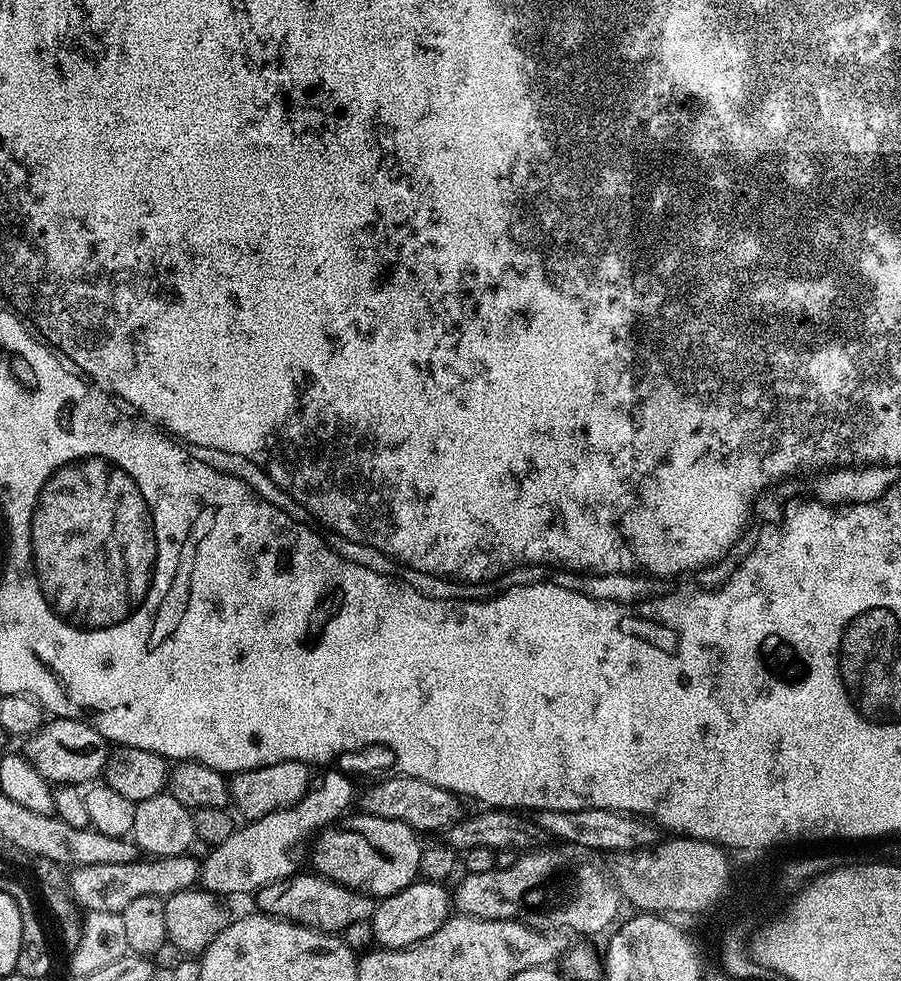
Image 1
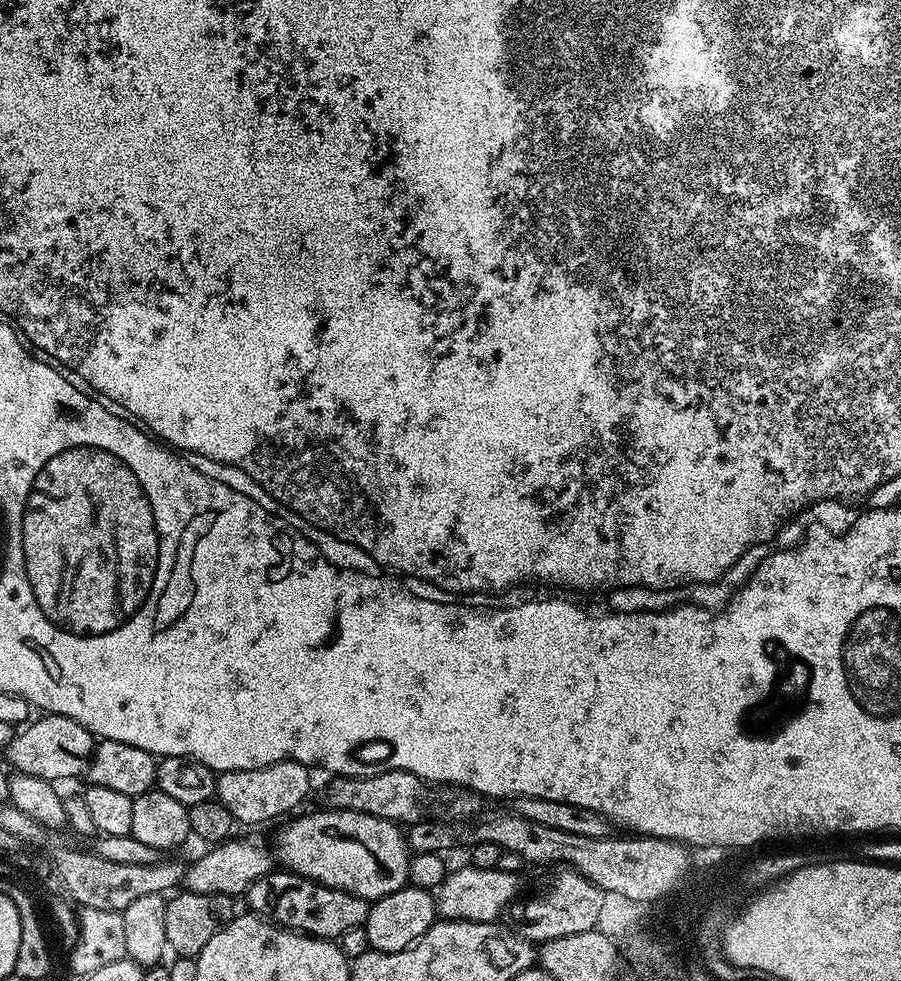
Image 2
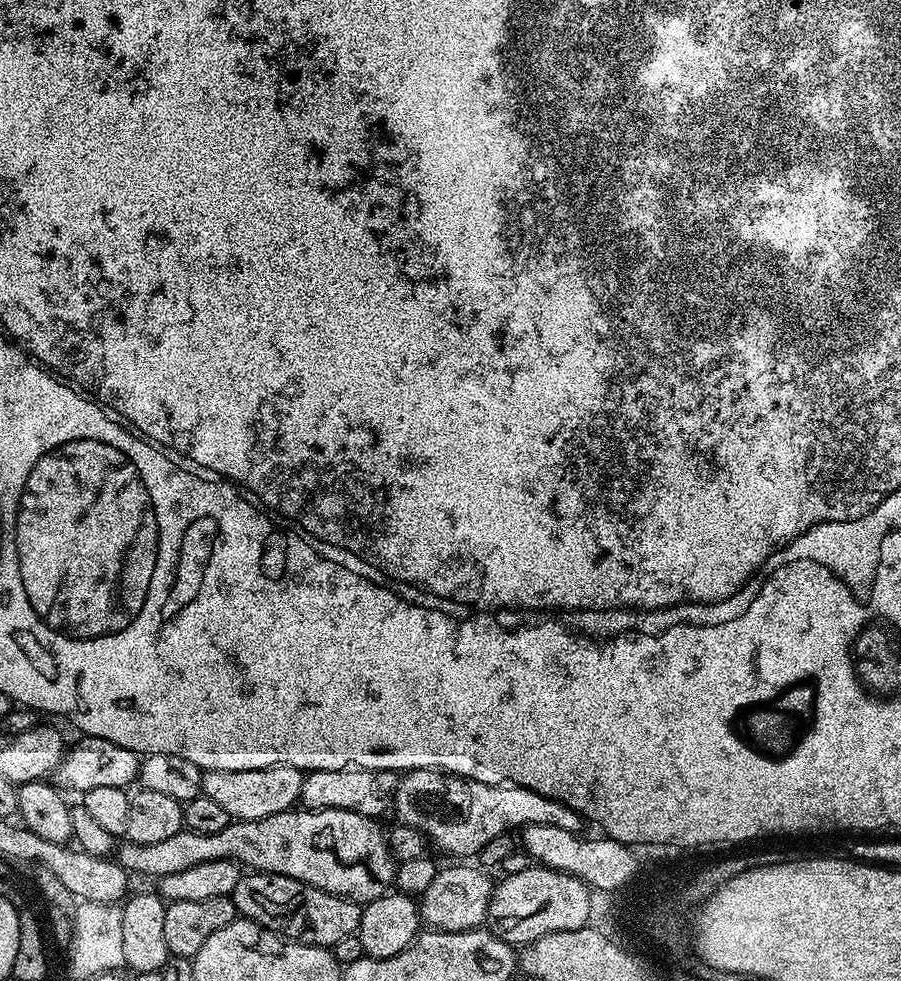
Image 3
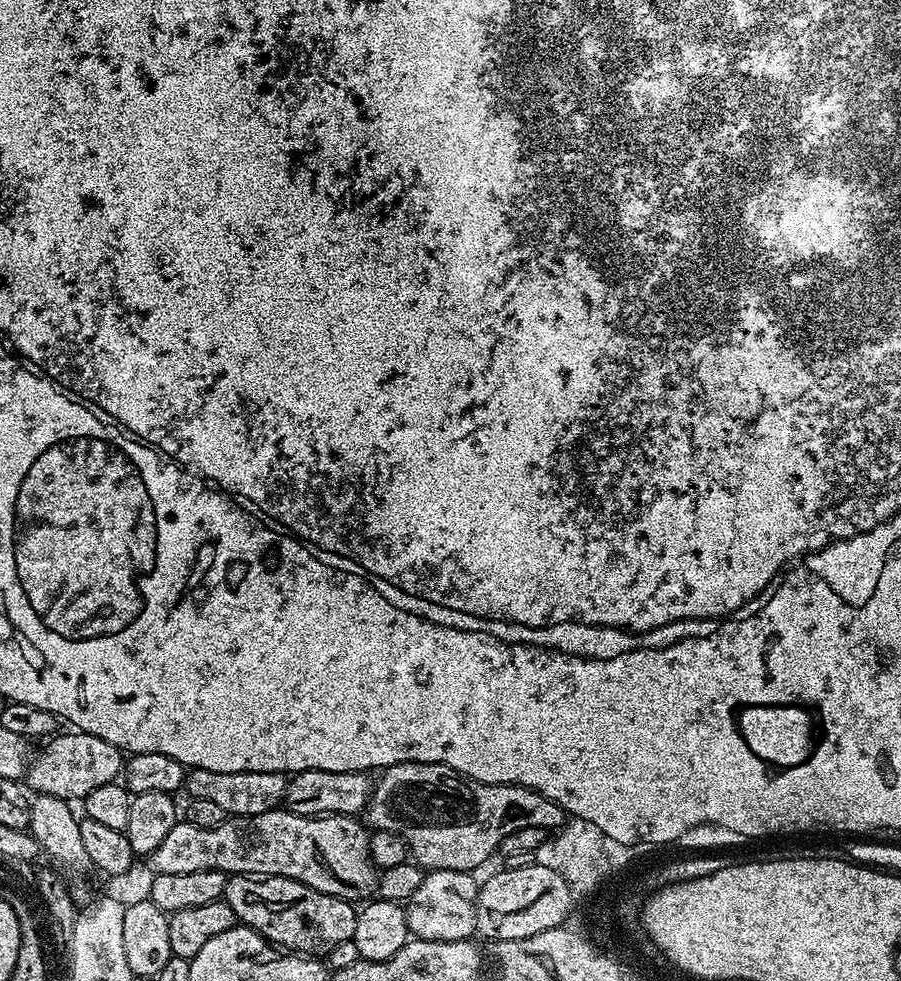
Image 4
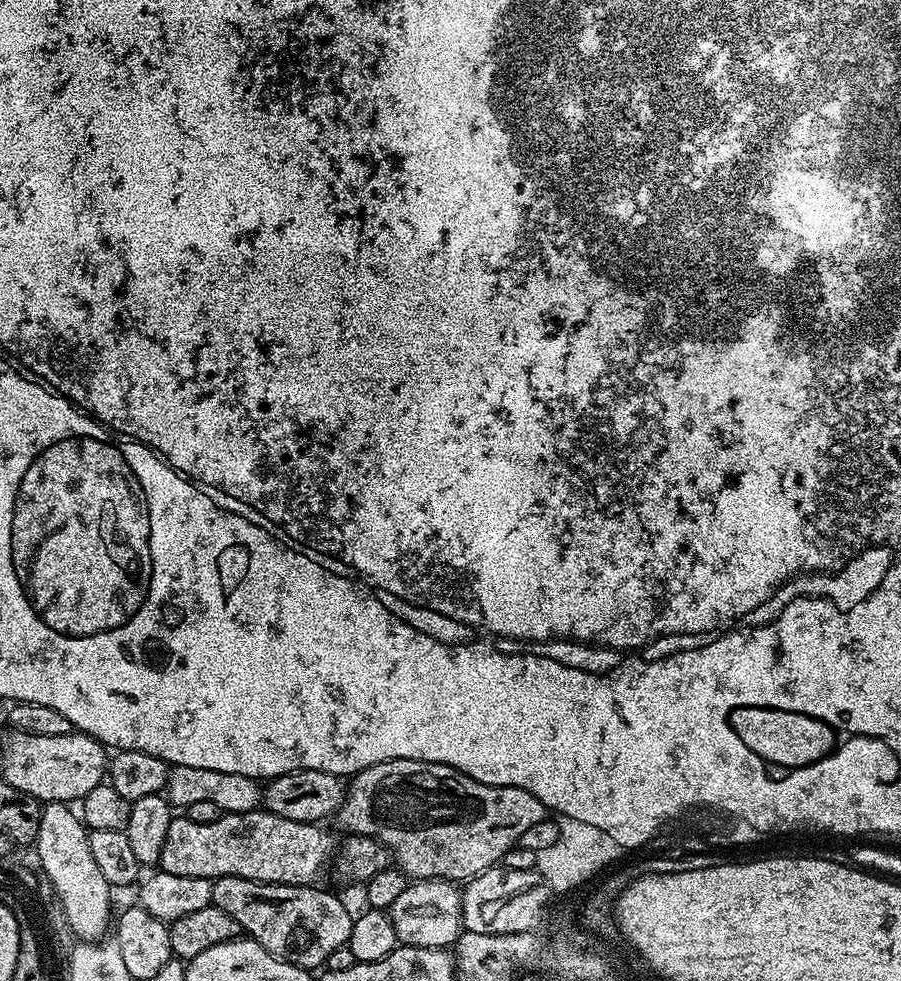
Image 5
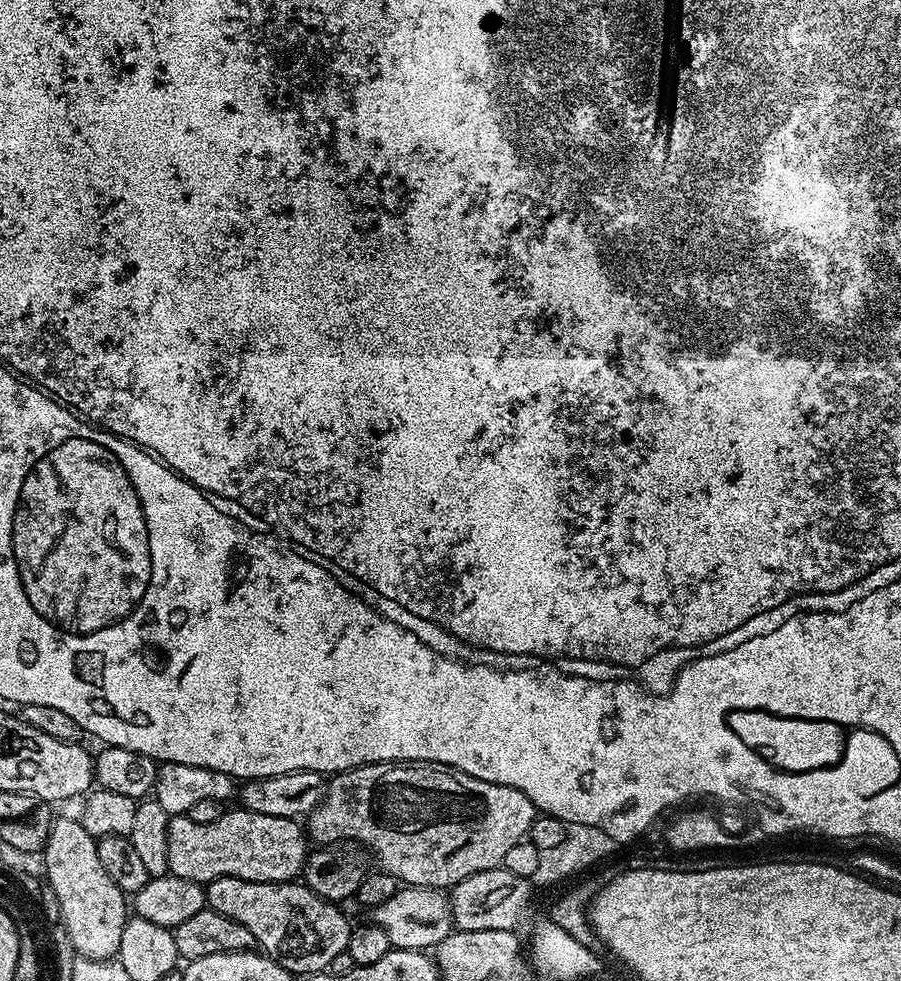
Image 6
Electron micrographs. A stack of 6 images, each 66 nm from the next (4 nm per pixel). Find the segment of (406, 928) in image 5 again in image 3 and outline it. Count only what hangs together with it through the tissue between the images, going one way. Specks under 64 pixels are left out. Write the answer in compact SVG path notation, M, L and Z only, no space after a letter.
M456 862L453 868L441 867L434 882L418 897L421 921L438 932L465 932L479 928L488 919L494 880L483 867L467 868L467 863Z

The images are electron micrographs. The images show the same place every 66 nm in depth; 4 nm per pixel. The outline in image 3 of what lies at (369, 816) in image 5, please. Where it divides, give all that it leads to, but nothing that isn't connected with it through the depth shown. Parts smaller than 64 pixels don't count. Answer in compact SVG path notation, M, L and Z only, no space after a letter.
M414 768L405 771L399 777L394 797L395 819L406 826L414 826L428 839L429 845L440 852L445 852L452 858L475 857L490 842L490 838L519 830L526 824L538 826L558 826L558 830L570 830L574 833L581 831L580 827L586 824L583 816L562 801L546 798L529 788L520 788L516 784L483 784L473 780L465 780L463 776L454 776L451 772L442 772L434 768Z

